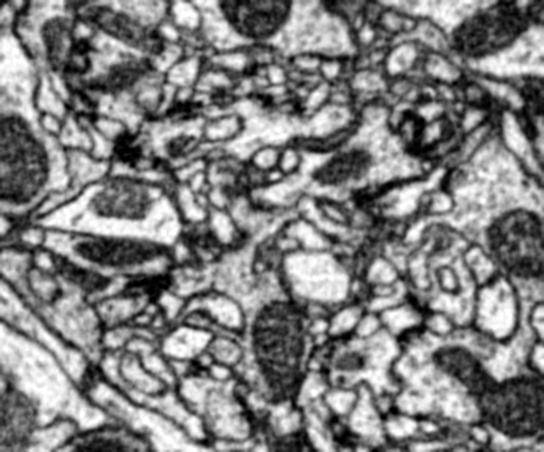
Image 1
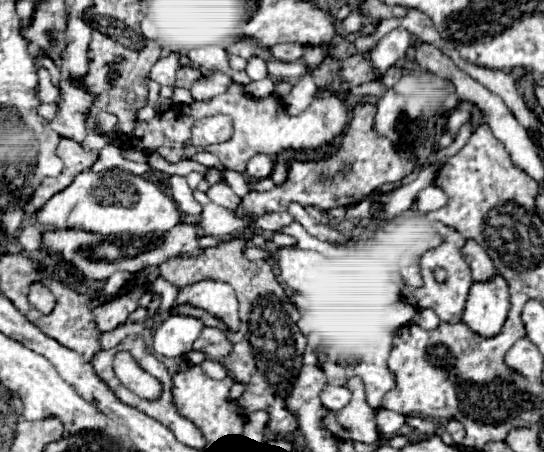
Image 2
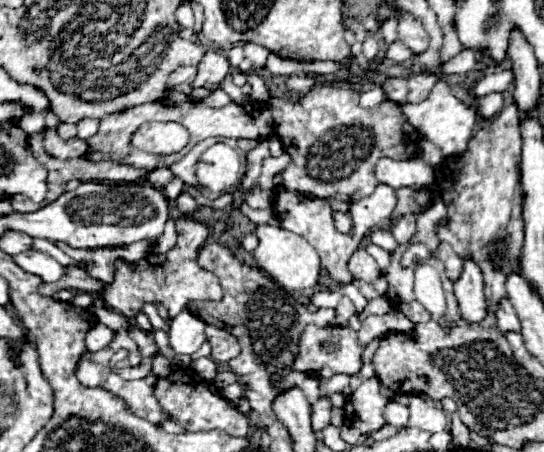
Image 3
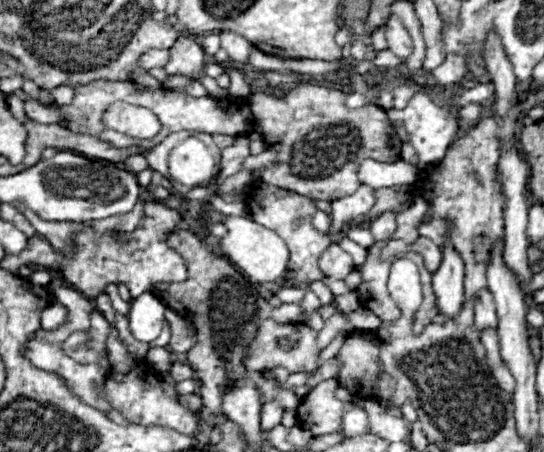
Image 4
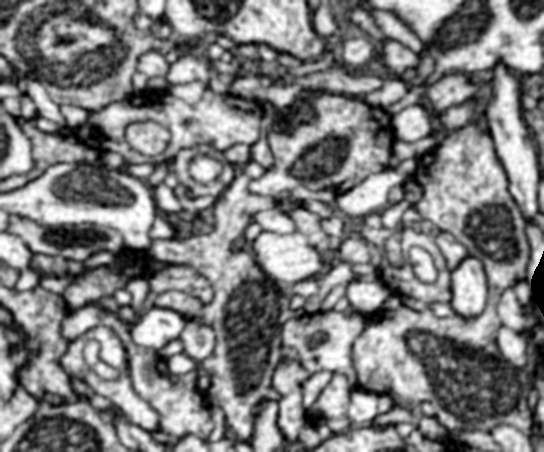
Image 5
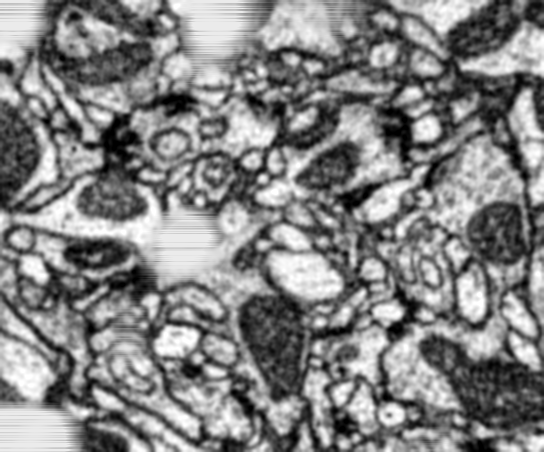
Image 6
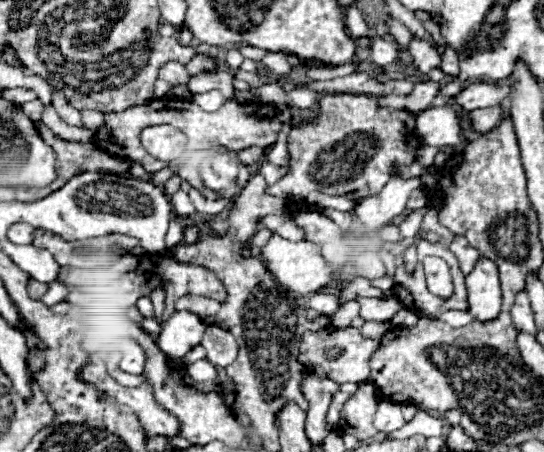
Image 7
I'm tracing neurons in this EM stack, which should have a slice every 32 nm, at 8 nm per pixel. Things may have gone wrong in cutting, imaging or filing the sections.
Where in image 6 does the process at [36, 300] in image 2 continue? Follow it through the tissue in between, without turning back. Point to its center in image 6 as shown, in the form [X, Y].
[33, 297]

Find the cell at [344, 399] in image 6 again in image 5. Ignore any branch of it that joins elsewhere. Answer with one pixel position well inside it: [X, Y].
[318, 383]

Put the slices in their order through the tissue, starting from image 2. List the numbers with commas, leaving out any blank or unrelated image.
2, 1, 6, 5, 7, 3, 4

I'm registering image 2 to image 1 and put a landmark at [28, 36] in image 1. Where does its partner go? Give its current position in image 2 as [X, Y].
[30, 40]

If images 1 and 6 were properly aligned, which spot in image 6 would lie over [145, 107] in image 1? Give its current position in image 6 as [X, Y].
[138, 98]

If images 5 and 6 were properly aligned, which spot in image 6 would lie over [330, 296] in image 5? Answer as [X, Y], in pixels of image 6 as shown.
[352, 315]

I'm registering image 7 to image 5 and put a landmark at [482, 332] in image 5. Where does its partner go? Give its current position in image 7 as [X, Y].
[500, 340]

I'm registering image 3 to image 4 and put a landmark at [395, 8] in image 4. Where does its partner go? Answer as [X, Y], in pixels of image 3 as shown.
[405, 0]

